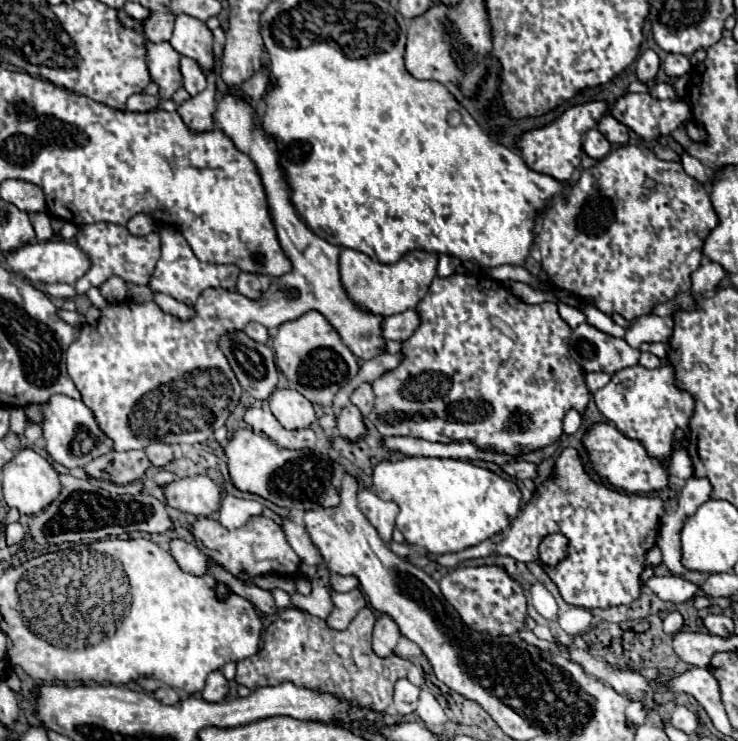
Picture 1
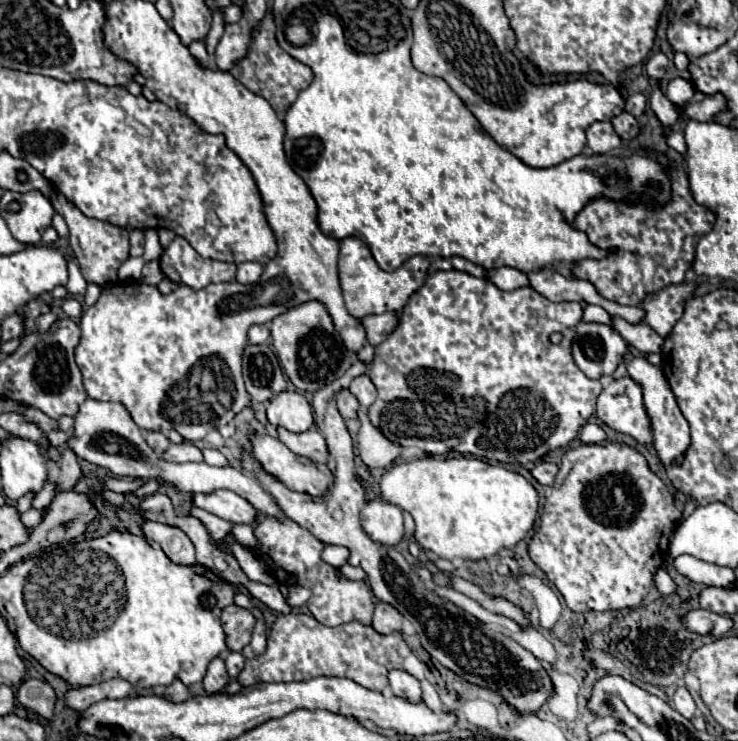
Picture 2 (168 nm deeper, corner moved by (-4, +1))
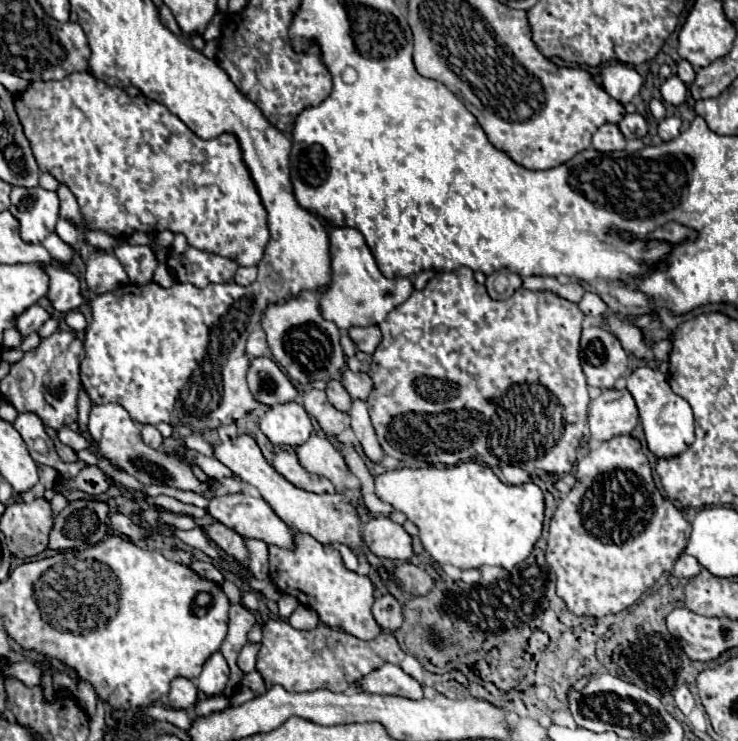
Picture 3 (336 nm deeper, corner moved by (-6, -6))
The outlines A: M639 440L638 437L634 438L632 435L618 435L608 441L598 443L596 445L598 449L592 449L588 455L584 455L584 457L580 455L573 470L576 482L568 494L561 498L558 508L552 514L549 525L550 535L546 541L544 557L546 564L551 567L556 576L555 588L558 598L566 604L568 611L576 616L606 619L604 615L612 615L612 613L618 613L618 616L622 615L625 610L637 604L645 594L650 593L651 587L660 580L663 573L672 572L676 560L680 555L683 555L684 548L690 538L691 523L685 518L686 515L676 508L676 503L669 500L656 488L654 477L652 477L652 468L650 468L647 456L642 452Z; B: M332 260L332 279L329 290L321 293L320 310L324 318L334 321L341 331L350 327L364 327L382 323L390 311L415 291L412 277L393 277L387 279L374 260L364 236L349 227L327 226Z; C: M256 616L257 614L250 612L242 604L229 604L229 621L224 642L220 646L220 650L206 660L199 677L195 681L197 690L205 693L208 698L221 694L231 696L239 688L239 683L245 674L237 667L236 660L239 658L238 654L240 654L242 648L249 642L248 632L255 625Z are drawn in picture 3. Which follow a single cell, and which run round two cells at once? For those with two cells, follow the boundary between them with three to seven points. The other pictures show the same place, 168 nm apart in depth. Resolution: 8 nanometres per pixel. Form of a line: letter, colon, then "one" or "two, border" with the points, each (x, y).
A: one
B: one
C: two, border (219, 651), (226, 661), (229, 670), (223, 693)

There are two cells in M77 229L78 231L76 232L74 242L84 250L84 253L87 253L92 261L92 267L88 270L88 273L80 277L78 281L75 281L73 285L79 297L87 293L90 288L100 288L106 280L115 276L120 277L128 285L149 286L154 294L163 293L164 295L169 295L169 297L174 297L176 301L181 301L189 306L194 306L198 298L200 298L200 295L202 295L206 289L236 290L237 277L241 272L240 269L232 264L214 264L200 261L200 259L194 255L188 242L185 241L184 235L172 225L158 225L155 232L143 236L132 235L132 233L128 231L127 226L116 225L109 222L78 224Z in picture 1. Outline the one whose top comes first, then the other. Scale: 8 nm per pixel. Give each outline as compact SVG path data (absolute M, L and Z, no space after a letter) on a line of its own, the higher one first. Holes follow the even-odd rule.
M109 222L78 224L74 242L87 253L92 261L92 267L86 275L75 281L74 290L80 297L90 288L100 288L110 277L118 276L125 283L146 285L150 282L152 272L161 257L161 239L158 233L136 236L128 231L127 226Z
M158 225L156 232L161 239L161 257L158 263L156 263L156 268L154 268L154 272L152 272L150 282L148 283L148 286L154 294L163 293L164 295L169 295L169 297L174 297L176 301L194 306L198 298L200 298L200 295L206 289L236 290L237 277L241 272L236 265L214 264L200 261L194 255L188 242L185 241L184 235L172 225Z

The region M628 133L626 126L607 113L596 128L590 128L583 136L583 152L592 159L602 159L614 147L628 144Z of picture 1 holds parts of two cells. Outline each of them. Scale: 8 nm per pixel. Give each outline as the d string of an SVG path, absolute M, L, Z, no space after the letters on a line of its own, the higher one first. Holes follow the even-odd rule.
M608 113L600 119L595 129L598 129L613 147L629 143L629 130Z
M590 128L583 136L583 152L592 159L602 159L613 150L613 146L598 129Z

